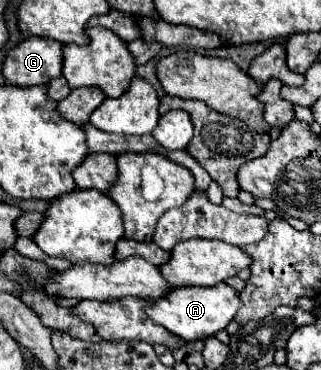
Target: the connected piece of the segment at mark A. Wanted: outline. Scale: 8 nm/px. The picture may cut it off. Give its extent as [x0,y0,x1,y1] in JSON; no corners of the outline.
[146,282,240,342]

